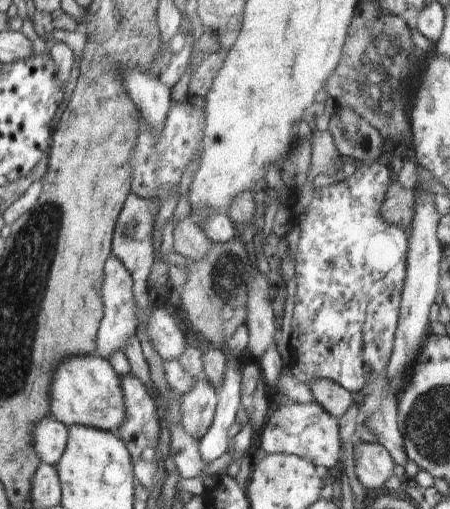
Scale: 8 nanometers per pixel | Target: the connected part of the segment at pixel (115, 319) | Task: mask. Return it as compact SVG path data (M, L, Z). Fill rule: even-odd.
M109 256L104 263L104 276L100 287L100 296L104 305L104 316L94 344L96 348L92 352L97 357L109 357L113 351L121 350L129 336L136 333L137 323L132 287L134 286L132 275L117 256Z

